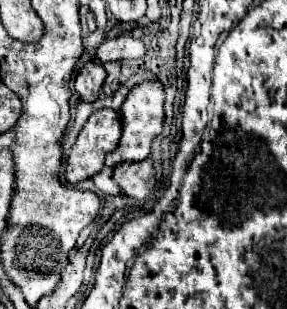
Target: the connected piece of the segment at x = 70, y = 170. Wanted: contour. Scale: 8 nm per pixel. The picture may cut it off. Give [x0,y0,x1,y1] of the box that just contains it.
[66,108,120,184]

